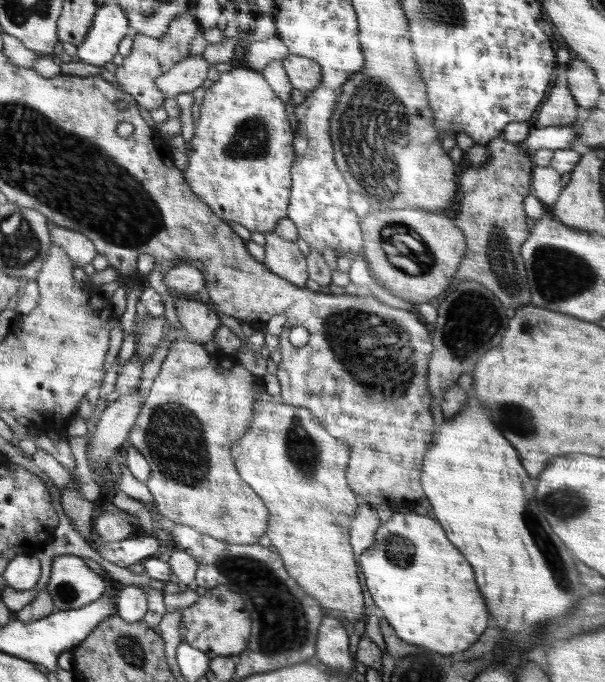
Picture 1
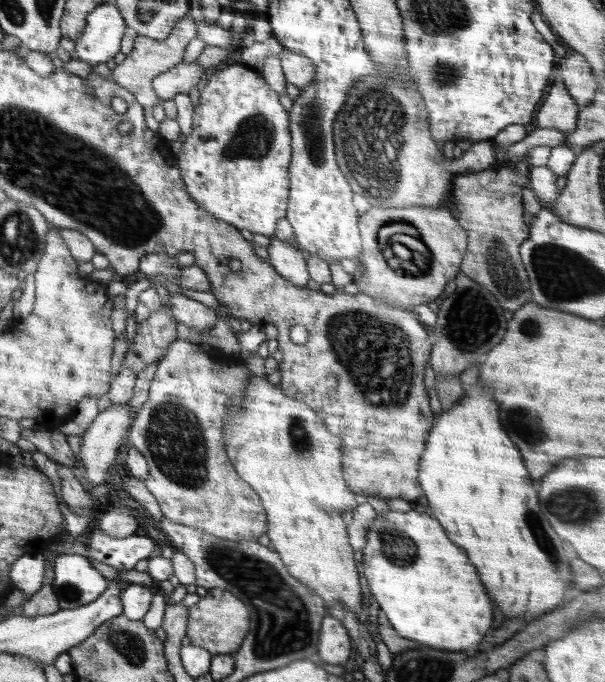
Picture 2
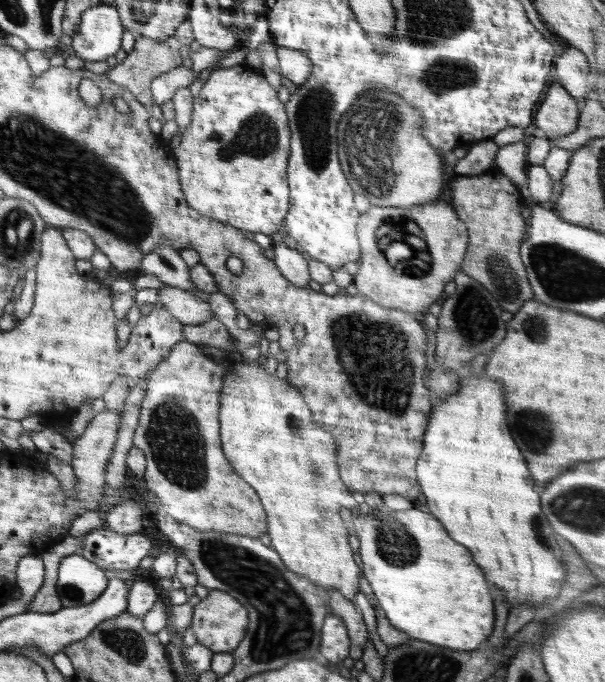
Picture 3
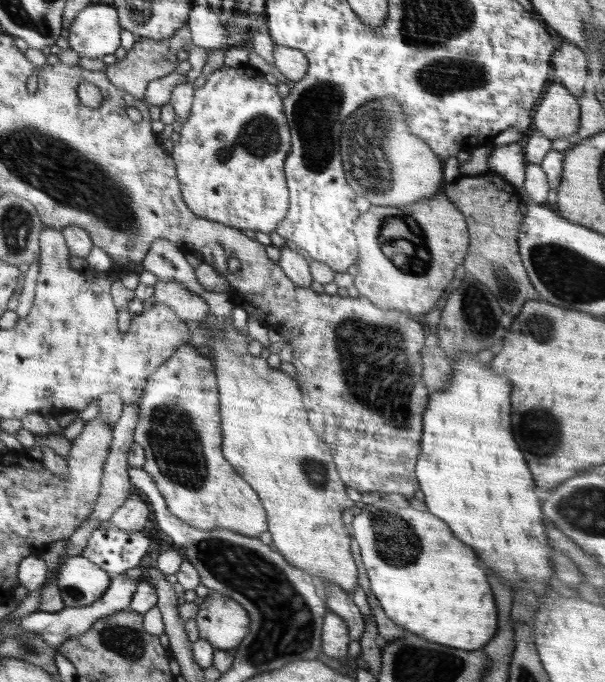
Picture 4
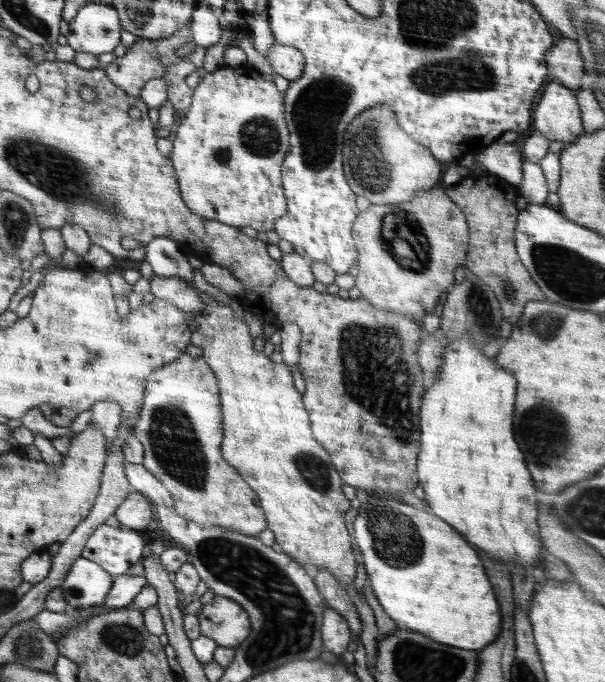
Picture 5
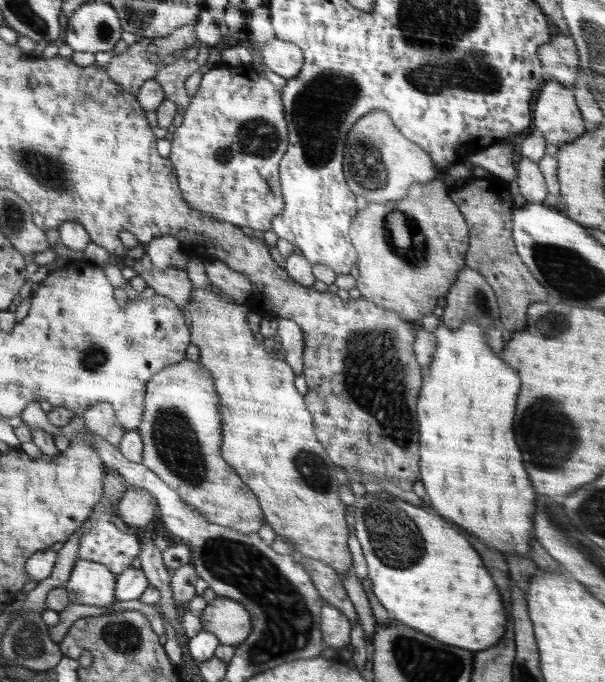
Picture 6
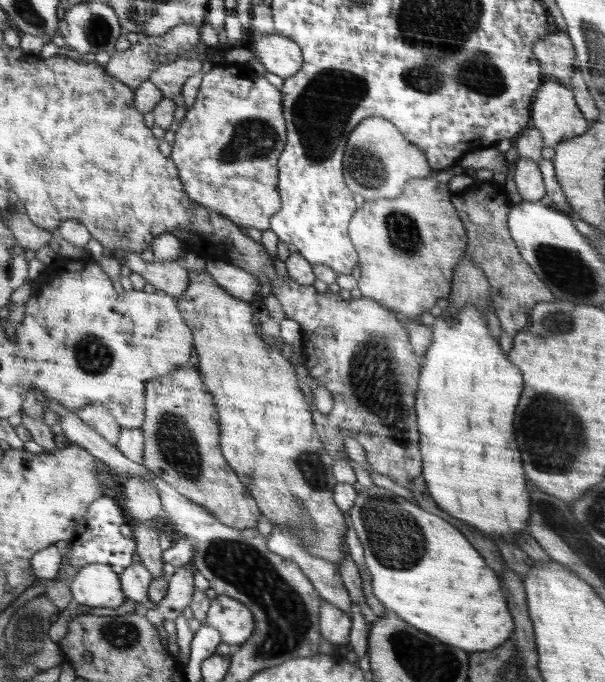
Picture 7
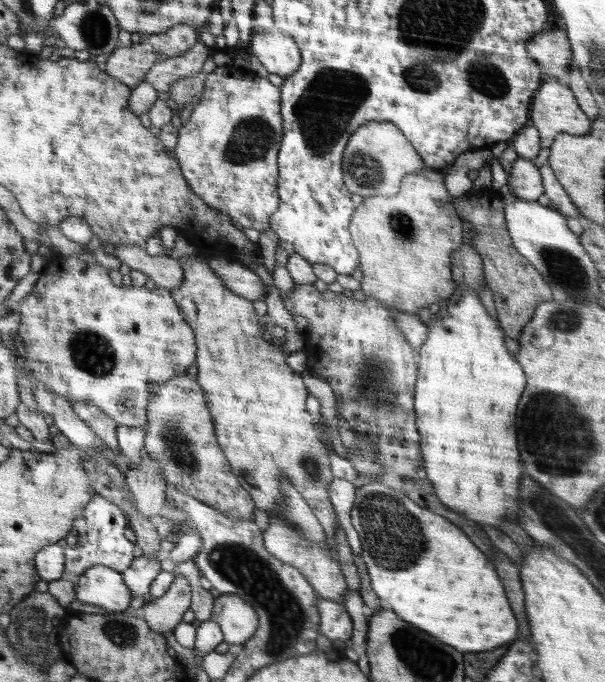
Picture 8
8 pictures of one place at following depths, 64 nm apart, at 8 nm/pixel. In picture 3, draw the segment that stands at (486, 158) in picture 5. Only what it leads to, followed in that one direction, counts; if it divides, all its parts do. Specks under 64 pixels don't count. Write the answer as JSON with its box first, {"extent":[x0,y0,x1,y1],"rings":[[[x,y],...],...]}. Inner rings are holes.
{"extent":[494,135,536,192],"rings":[[[536,135],[499,147],[494,162],[494,168],[508,176],[510,182],[514,182],[520,192],[526,192],[526,186],[528,185],[523,172],[527,170],[527,167],[524,167],[524,158],[528,150],[527,146],[533,137],[536,137]]]}

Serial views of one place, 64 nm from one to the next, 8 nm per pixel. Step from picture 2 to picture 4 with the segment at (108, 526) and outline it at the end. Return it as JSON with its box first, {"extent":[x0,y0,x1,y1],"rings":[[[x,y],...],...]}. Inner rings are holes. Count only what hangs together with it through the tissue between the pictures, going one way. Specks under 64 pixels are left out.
{"extent":[109,491,152,531],"rings":[[[134,491],[128,499],[117,508],[109,519],[112,526],[124,531],[142,531],[146,523],[152,519],[152,510],[150,504],[144,497]]]}

